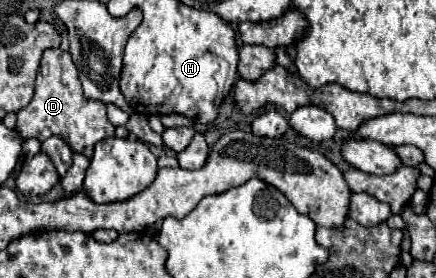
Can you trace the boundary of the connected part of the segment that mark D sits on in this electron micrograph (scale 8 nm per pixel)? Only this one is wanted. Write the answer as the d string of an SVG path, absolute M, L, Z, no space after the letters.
M47 49L41 59L41 67L37 73L37 87L31 103L17 113L17 131L23 139L39 139L45 141L49 135L61 137L73 153L83 153L91 159L93 145L105 137L115 135L115 127L107 119L107 111L103 103L85 99L81 95L81 83L77 75L77 67L69 55L69 51Z

